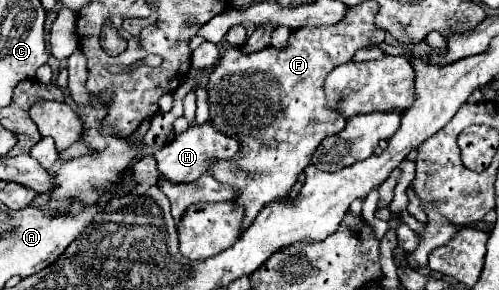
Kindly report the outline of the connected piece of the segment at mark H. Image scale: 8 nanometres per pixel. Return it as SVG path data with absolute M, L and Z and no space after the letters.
M206 121L204 125L192 125L184 133L176 135L170 143L166 143L160 151L154 153L158 161L158 171L162 177L176 181L176 183L190 183L198 179L200 175L208 173L208 167L214 161L228 161L236 155L238 151L238 141L234 137L228 137L222 133L212 121Z

